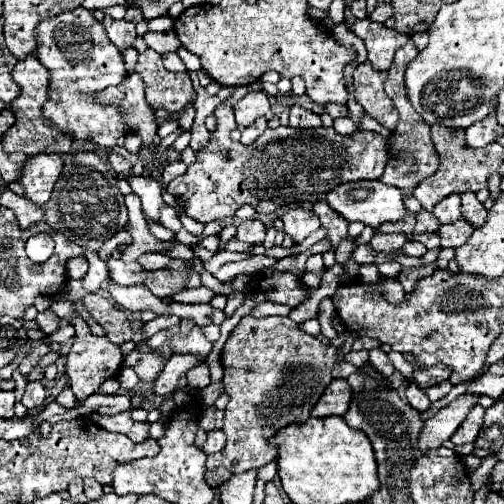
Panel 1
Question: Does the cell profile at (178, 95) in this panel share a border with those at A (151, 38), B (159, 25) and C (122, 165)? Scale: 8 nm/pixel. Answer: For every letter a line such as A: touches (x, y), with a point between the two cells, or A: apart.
A: touches (155, 50)
B: apart
C: apart

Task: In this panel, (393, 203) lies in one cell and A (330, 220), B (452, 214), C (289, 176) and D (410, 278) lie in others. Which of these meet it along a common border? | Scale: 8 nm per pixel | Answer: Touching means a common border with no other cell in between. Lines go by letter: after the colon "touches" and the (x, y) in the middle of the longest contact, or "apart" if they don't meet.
A: touches (336, 211)
B: apart
C: touches (349, 181)
D: apart

